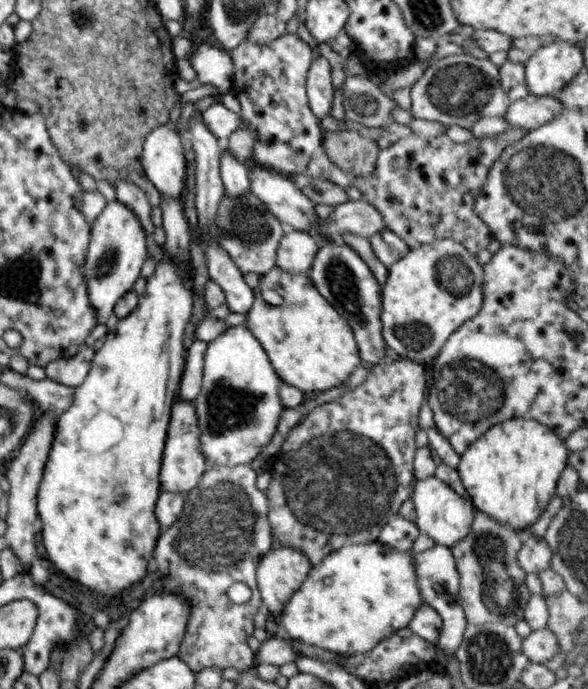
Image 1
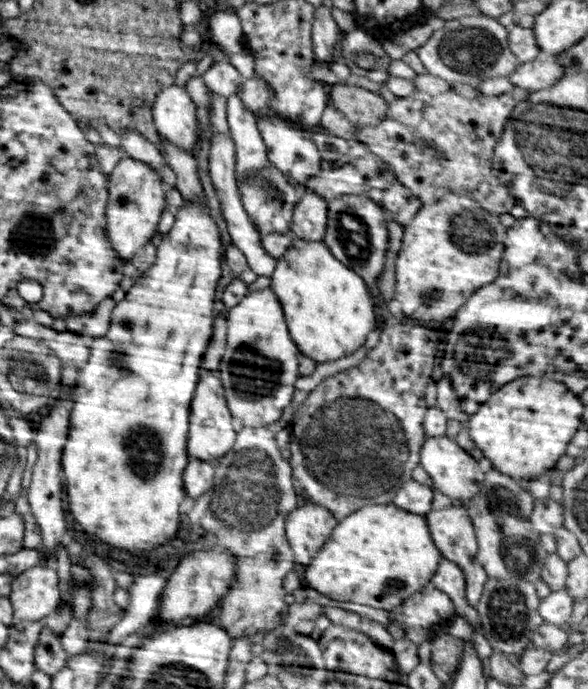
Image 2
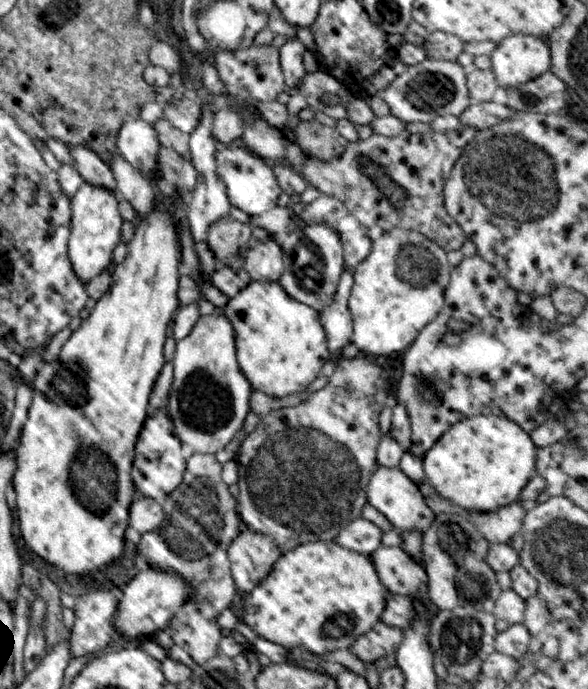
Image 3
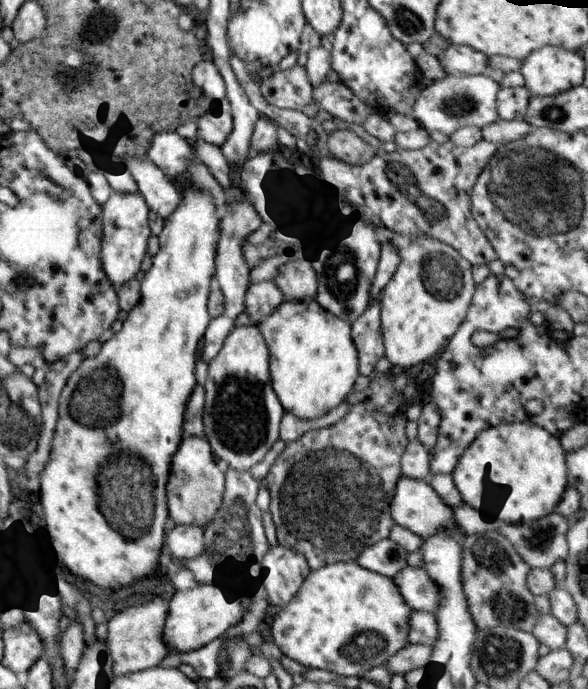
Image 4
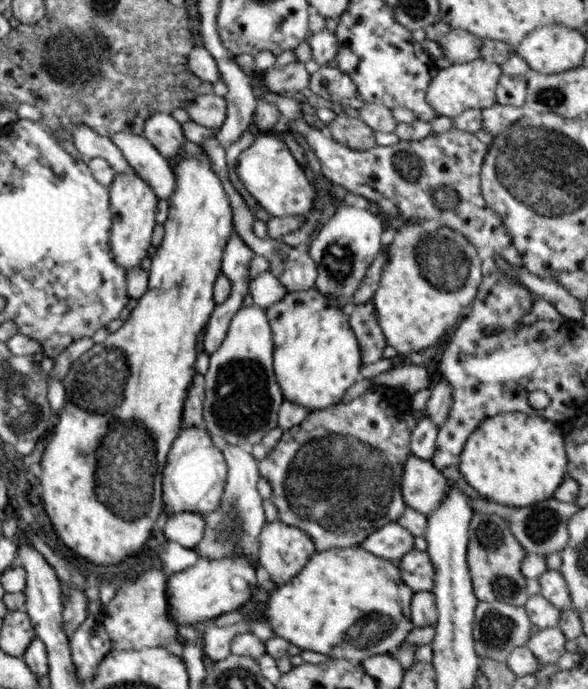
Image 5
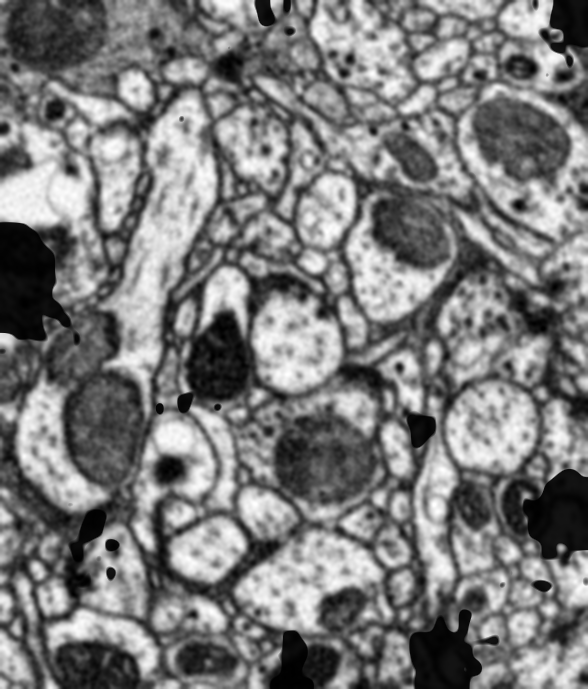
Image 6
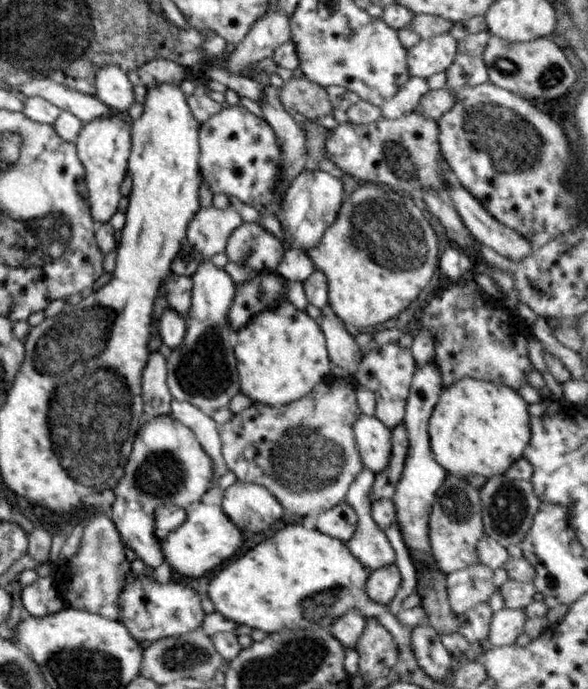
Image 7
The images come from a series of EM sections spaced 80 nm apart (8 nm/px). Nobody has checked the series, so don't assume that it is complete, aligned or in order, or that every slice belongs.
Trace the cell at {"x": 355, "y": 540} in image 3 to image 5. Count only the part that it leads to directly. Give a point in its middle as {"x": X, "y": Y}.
{"x": 392, "y": 542}

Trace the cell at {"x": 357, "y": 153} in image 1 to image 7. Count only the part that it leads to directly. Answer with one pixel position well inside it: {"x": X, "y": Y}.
{"x": 302, "y": 96}

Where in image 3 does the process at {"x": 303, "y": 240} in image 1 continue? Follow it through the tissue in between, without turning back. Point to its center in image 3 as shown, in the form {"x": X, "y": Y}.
{"x": 263, "y": 262}

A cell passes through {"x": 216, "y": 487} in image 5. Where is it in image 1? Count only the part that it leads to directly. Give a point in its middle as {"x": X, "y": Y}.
{"x": 183, "y": 468}

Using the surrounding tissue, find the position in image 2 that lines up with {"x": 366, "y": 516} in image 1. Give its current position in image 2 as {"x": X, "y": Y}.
{"x": 383, "y": 479}

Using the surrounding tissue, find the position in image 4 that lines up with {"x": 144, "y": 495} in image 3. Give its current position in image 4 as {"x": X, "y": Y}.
{"x": 183, "y": 516}

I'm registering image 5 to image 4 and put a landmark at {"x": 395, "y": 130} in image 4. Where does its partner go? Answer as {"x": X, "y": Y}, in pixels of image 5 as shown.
{"x": 402, "y": 120}

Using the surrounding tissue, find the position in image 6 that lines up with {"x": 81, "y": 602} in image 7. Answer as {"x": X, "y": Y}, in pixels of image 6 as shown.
{"x": 92, "y": 596}

